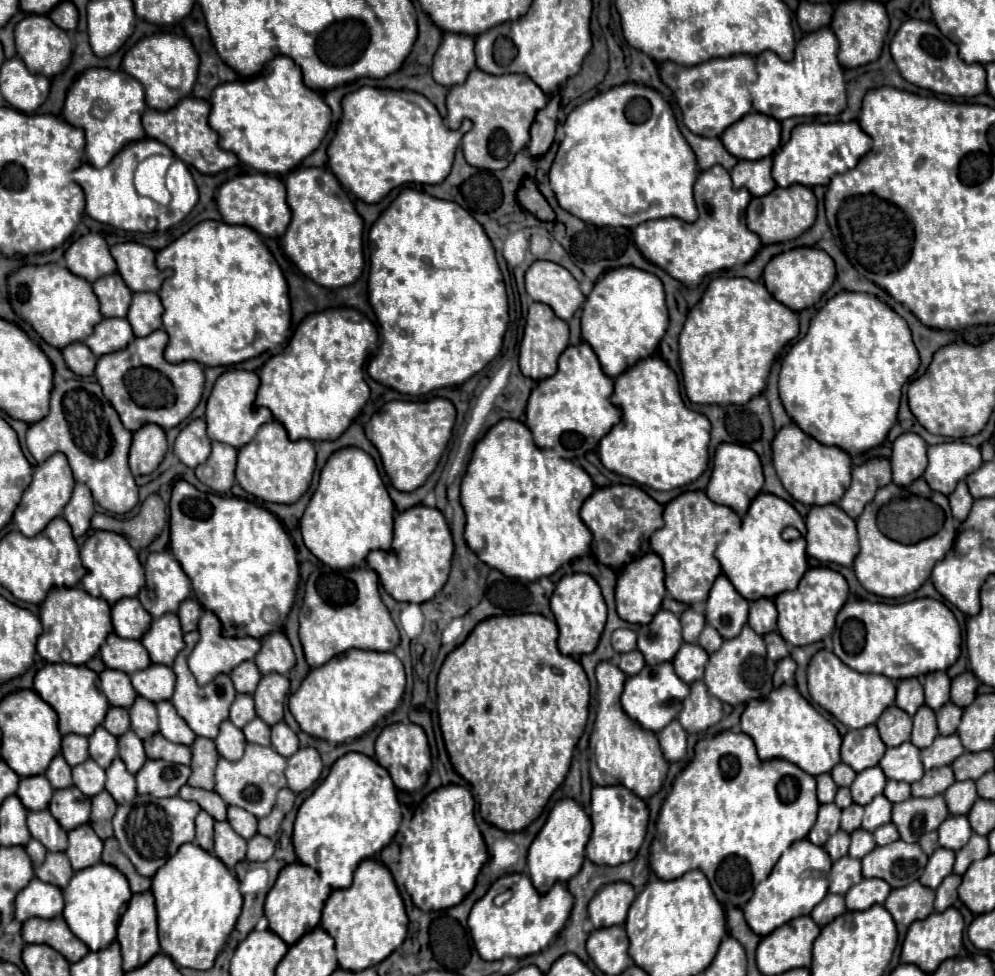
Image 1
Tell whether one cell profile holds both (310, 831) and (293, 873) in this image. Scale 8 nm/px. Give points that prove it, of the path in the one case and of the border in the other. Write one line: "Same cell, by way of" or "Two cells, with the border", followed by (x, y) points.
Two cells, with the border (298, 861), (302, 862), (302, 864), (307, 864), (308, 866), (315, 868), (320, 873), (321, 879), (328, 886), (331, 886), (333, 889)

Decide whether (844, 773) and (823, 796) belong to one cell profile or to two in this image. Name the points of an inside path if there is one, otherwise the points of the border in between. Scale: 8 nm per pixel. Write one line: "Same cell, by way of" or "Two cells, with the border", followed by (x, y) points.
Two cells, with the border (830, 773), (832, 775), (832, 778), (836, 781), (836, 784), (839, 787)

